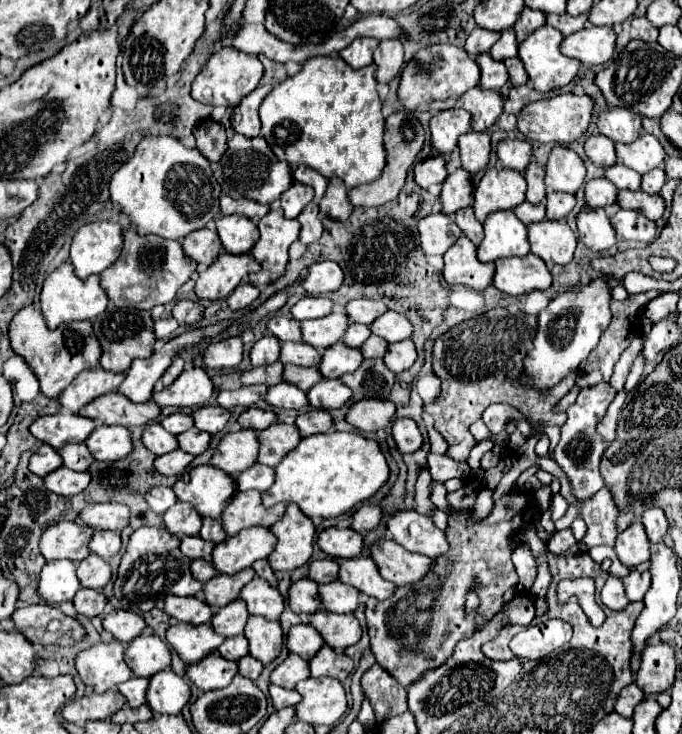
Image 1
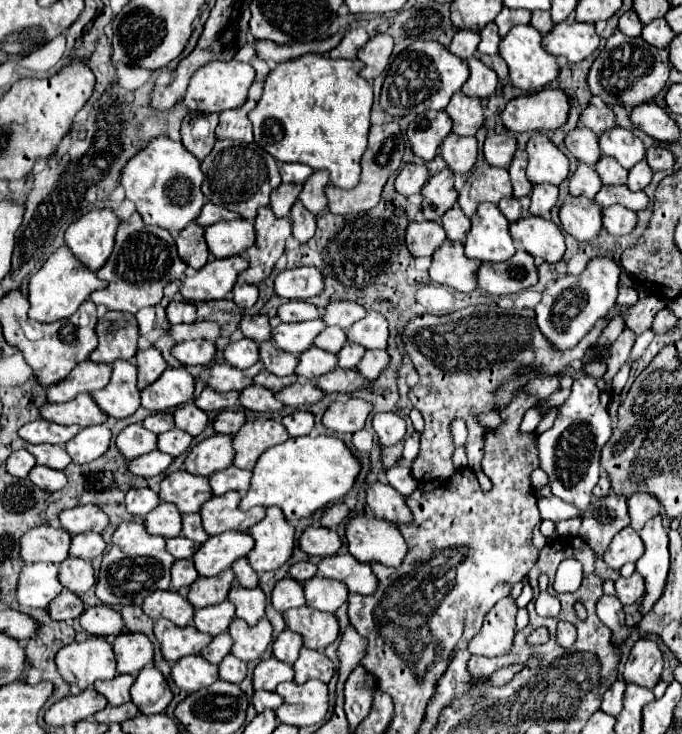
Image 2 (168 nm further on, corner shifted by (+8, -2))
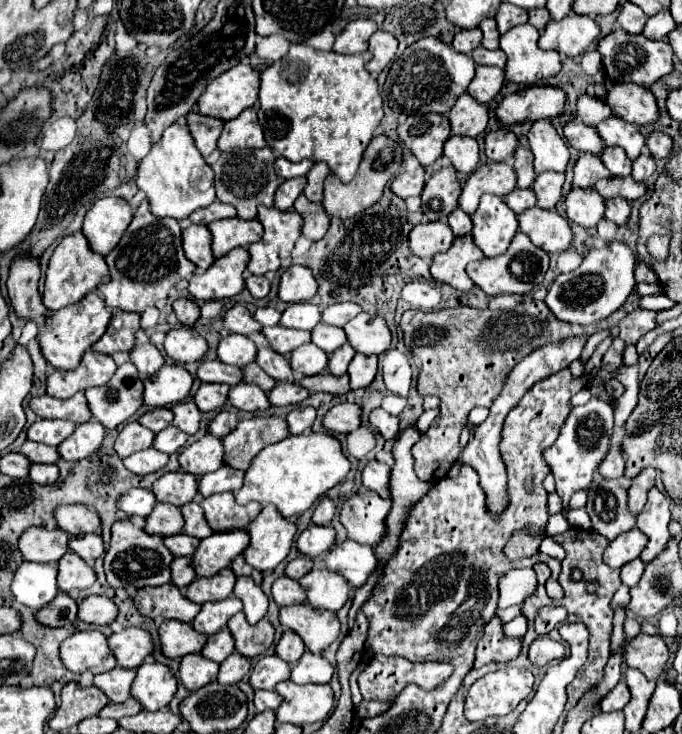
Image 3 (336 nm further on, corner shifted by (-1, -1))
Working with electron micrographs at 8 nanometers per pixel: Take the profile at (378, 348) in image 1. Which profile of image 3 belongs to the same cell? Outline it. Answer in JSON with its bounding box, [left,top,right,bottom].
[327,344,357,376]

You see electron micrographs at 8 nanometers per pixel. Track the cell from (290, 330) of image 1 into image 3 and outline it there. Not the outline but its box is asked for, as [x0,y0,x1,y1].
[223,304,263,336]

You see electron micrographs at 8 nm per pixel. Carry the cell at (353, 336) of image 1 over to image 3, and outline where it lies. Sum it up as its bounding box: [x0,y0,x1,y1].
[311,324,347,354]

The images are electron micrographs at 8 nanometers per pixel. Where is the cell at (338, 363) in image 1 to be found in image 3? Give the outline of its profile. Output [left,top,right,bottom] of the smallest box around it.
[289,344,329,376]

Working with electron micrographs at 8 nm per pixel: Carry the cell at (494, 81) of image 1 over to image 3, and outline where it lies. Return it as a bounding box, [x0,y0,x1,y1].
[467,66,505,104]

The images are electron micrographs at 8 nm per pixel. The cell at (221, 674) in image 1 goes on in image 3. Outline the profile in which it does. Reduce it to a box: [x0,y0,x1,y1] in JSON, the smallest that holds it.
[179,654,219,690]

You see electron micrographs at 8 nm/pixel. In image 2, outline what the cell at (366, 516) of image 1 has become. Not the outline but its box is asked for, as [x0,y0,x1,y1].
[320,503,348,529]

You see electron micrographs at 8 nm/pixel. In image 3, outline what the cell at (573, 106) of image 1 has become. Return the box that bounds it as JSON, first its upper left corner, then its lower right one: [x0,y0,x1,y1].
[497,86,565,126]

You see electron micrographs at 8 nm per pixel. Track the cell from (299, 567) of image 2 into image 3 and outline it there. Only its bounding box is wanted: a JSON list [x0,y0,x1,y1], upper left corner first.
[285,558,313,580]

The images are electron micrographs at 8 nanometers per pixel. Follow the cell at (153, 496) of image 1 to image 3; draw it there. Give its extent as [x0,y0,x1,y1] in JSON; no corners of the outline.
[119,488,155,518]

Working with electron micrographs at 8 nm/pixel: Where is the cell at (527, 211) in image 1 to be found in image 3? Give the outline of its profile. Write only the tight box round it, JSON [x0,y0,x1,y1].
[505,188,535,214]

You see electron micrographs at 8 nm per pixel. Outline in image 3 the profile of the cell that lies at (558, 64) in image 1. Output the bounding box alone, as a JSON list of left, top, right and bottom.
[499,24,561,86]

